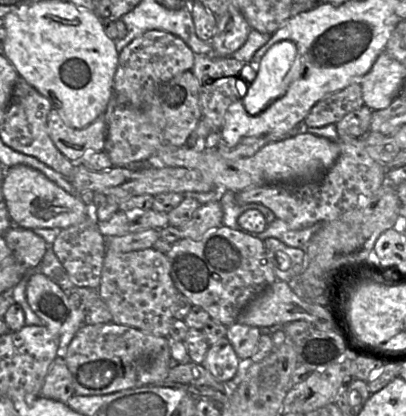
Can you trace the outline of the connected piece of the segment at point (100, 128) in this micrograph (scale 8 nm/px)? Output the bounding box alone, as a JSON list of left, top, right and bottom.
[47,108,107,163]

